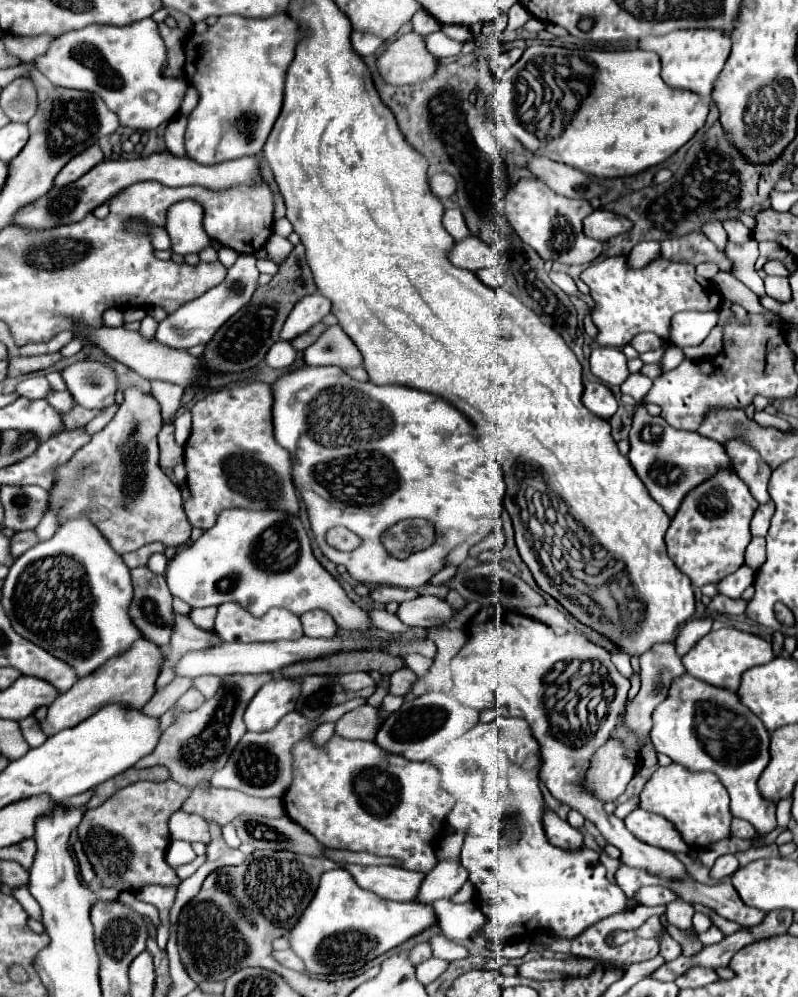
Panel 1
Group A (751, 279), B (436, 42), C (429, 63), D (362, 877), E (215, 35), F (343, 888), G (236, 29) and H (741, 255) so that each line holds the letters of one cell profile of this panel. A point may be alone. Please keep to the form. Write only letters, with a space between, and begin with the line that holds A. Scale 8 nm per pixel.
A H
B
C
D
E G
F

